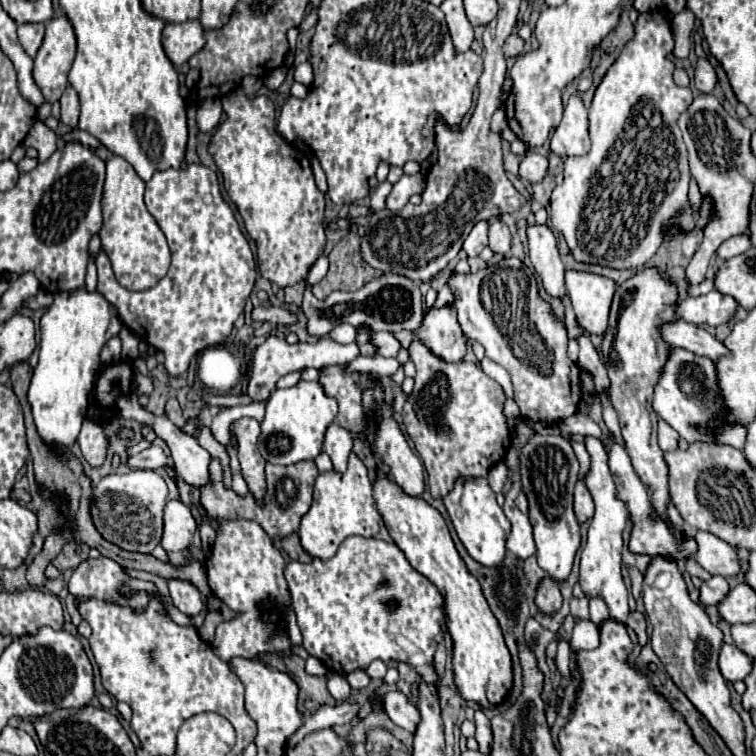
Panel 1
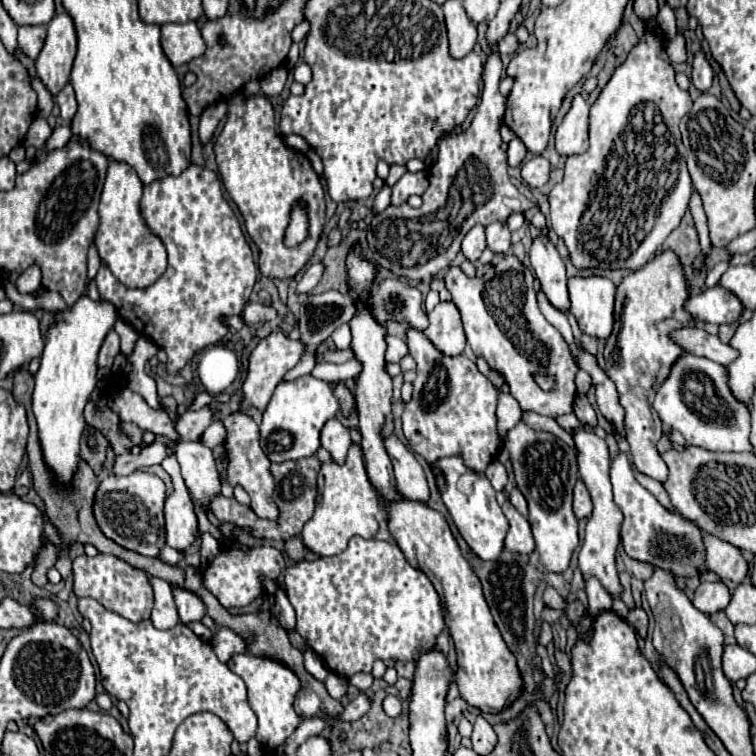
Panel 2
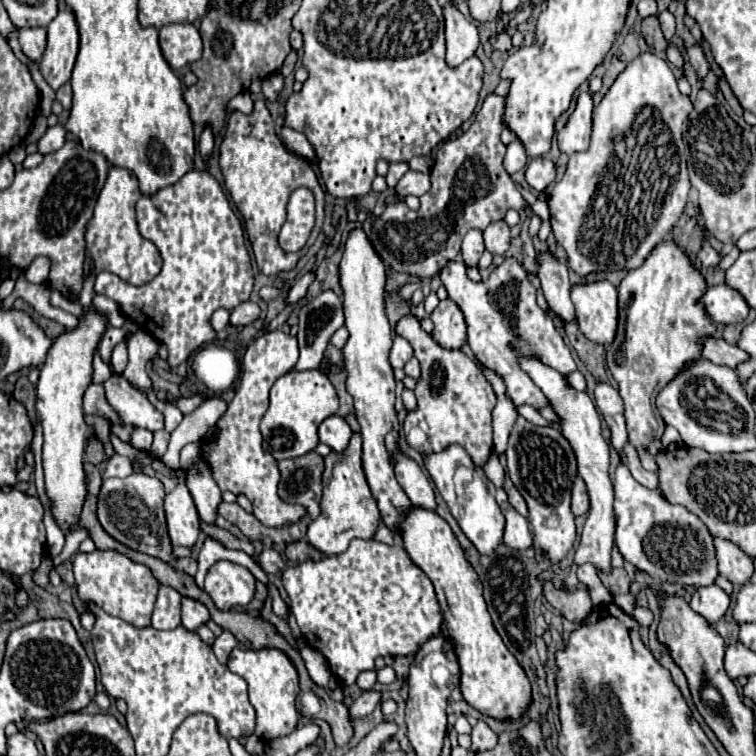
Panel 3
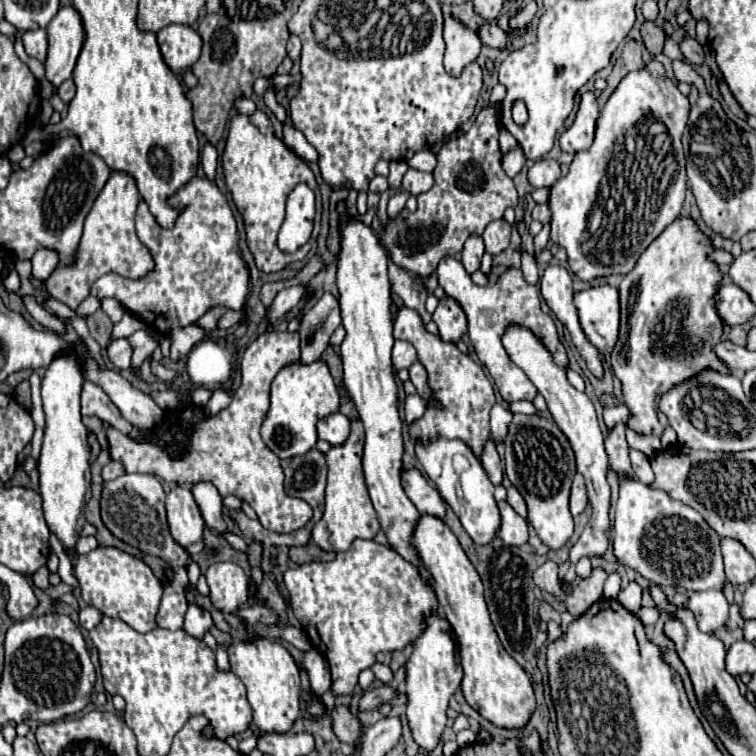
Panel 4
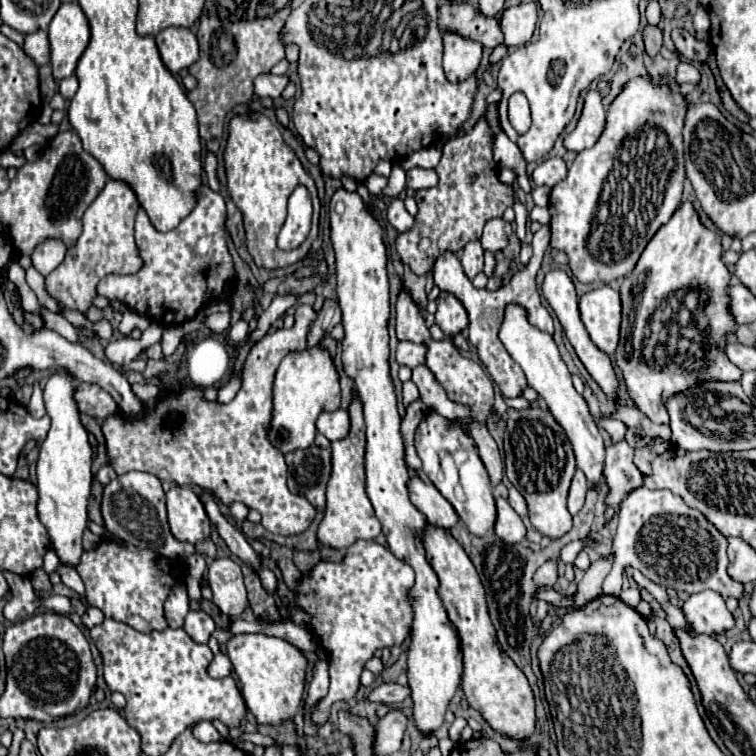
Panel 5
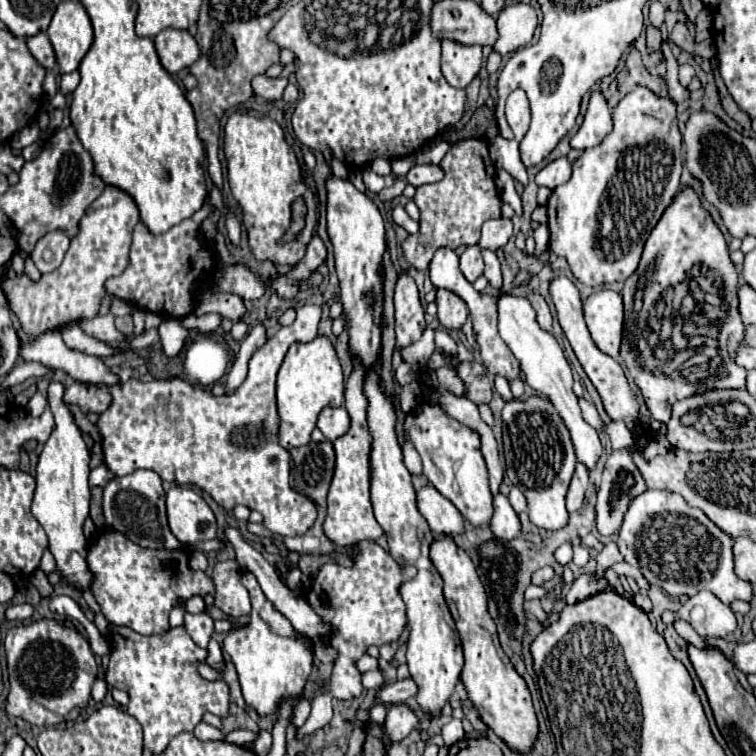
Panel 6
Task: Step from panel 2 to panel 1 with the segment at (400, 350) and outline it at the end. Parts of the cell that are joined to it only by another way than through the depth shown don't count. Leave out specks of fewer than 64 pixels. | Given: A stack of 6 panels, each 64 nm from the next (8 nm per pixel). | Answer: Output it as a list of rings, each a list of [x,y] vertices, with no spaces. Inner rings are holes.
[[[374,332],[372,342],[376,346],[376,352],[380,356],[396,356],[400,350],[400,342],[390,334],[390,332]]]

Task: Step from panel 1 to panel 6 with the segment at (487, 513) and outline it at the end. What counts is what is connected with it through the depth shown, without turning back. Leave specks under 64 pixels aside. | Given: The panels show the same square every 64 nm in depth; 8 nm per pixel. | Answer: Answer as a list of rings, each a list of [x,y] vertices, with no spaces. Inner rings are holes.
[[[420,404],[412,414],[408,414],[404,430],[412,438],[414,448],[422,458],[424,476],[428,482],[442,496],[446,496],[472,526],[488,526],[494,514],[494,506],[488,488],[486,462],[480,452],[480,436],[458,420],[452,420],[440,406],[432,404]]]

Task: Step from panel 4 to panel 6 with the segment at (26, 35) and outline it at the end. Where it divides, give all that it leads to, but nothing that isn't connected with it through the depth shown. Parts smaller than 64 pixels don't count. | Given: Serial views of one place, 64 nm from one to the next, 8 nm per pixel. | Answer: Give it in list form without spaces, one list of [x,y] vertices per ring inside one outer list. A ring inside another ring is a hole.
[[[38,32],[30,38],[26,38],[26,46],[32,52],[32,56],[38,60],[38,64],[46,70],[52,70],[56,66],[56,56],[54,56],[54,48],[50,44],[50,38],[46,32]]]

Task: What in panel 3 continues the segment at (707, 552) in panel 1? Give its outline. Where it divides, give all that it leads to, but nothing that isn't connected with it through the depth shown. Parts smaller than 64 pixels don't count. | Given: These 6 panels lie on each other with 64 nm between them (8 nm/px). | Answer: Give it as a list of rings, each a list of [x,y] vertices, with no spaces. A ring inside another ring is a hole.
[[[714,538],[714,548],[716,548],[718,574],[726,576],[736,586],[746,584],[748,578],[754,574],[752,560],[734,542],[728,542],[724,538]]]

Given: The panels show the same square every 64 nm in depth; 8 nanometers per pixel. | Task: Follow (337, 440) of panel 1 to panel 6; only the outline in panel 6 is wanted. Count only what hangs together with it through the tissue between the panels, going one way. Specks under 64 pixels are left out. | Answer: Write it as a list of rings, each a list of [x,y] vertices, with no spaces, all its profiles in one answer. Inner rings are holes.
[[[340,406],[340,408],[322,410],[318,416],[318,428],[330,442],[334,442],[342,434],[346,434],[350,428],[350,416],[348,416],[346,408]]]

